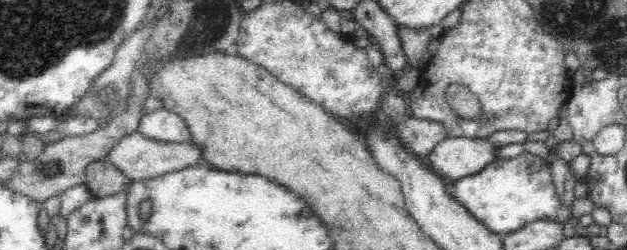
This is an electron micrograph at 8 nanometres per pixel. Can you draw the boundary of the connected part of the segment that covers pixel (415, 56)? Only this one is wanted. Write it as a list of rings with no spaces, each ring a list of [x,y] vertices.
[[[395,23],[395,28],[397,28],[401,50],[405,52],[408,64],[421,72],[430,63],[427,56],[427,45],[433,38],[431,32],[427,28],[411,29],[404,25],[398,25],[398,23]]]

